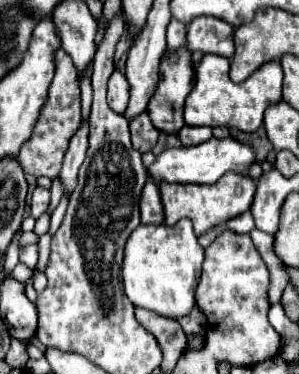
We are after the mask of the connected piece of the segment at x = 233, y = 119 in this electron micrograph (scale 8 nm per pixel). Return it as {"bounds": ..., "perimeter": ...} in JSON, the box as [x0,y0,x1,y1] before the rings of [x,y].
{"bounds":[185,54,283,132],"perimeter":[[[205,54],[197,66],[197,82],[185,100],[185,124],[189,126],[227,126],[243,132],[255,132],[263,124],[263,112],[281,102],[283,70],[279,62],[267,62],[245,82],[235,84],[229,78],[229,60],[217,54]]]}

